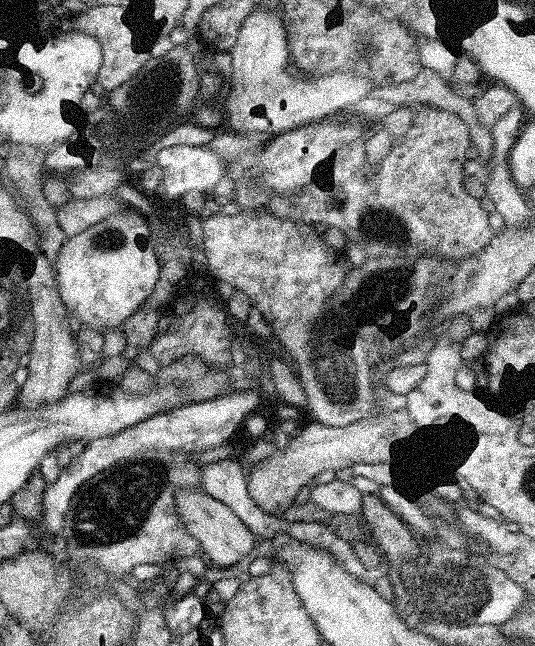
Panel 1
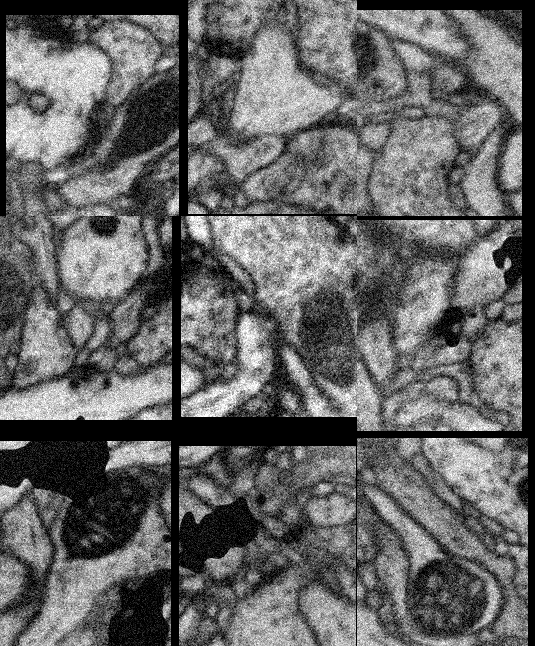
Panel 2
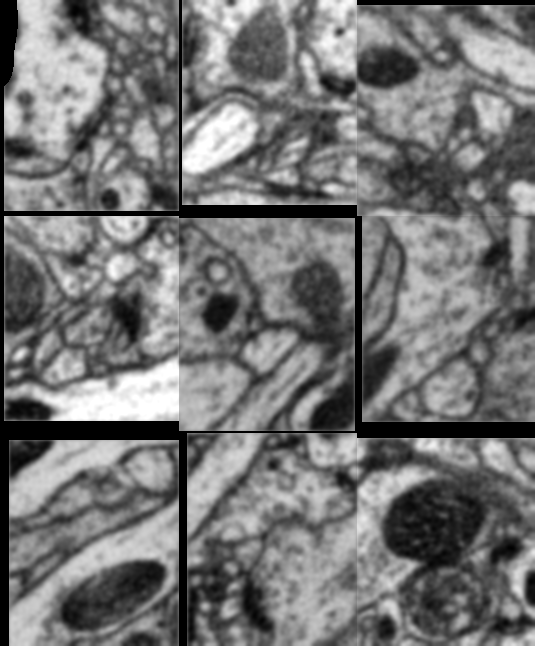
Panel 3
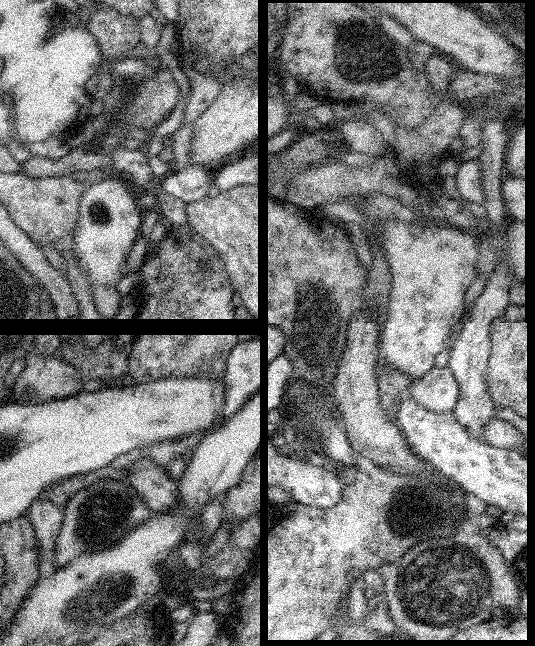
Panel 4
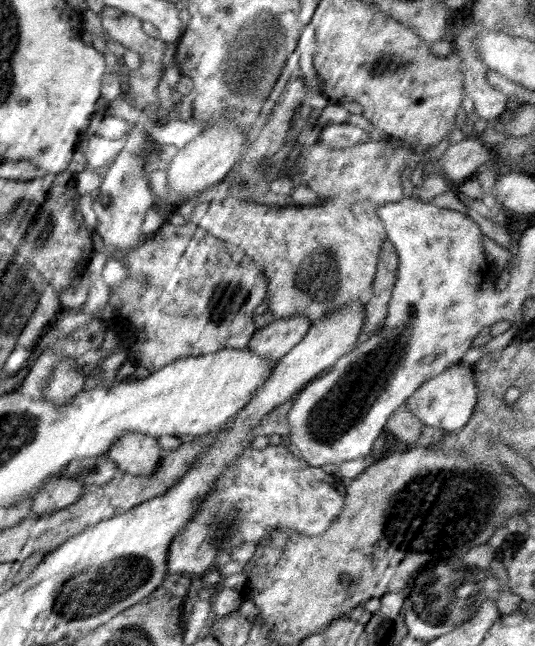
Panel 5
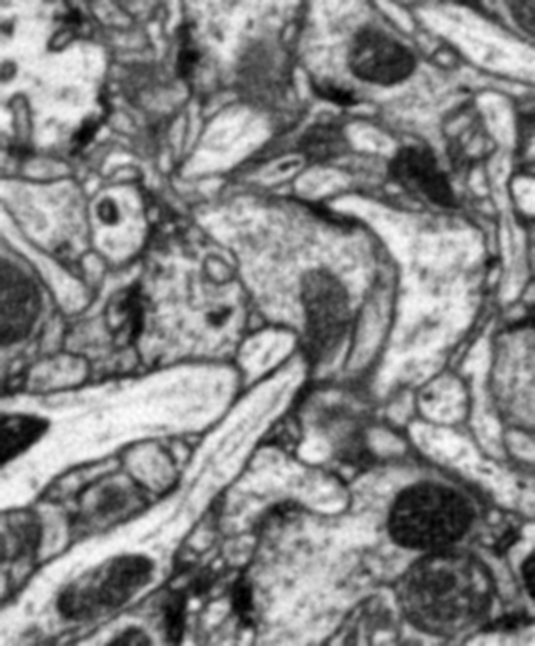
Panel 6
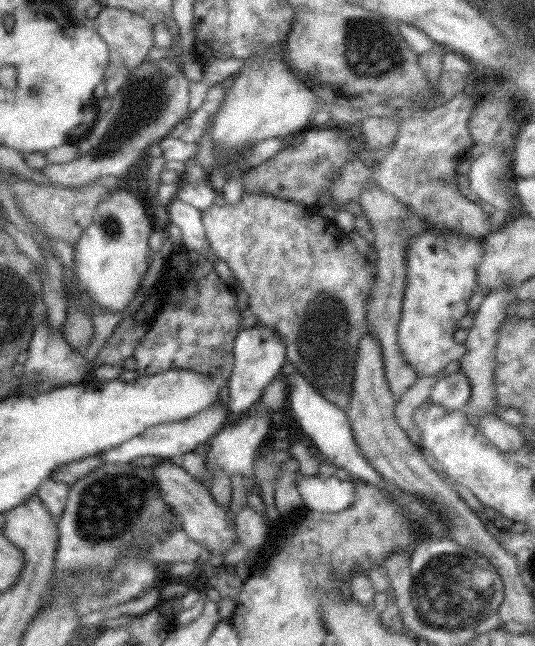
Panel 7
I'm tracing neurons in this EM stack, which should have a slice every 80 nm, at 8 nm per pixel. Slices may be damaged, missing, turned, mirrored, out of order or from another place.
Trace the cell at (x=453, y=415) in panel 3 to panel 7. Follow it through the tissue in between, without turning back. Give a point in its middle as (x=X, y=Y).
(x=452, y=393)

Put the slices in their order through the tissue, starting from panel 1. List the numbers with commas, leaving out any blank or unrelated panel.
1, 2, 7, 4, 6, 3, 5

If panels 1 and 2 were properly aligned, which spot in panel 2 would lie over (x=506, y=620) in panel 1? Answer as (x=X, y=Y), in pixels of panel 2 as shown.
(x=498, y=627)

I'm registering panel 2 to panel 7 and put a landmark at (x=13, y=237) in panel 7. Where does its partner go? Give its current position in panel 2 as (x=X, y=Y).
(x=6, y=226)

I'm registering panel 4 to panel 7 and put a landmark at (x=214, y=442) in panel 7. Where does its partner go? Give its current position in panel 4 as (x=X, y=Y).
(x=206, y=454)

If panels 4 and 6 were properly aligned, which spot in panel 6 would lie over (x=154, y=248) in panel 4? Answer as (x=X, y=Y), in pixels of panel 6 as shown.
(x=164, y=253)

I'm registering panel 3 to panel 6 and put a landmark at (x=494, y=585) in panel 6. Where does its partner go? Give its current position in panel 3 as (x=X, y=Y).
(x=494, y=592)

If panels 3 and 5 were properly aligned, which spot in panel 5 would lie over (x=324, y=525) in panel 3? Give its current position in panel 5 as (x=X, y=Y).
(x=316, y=523)

